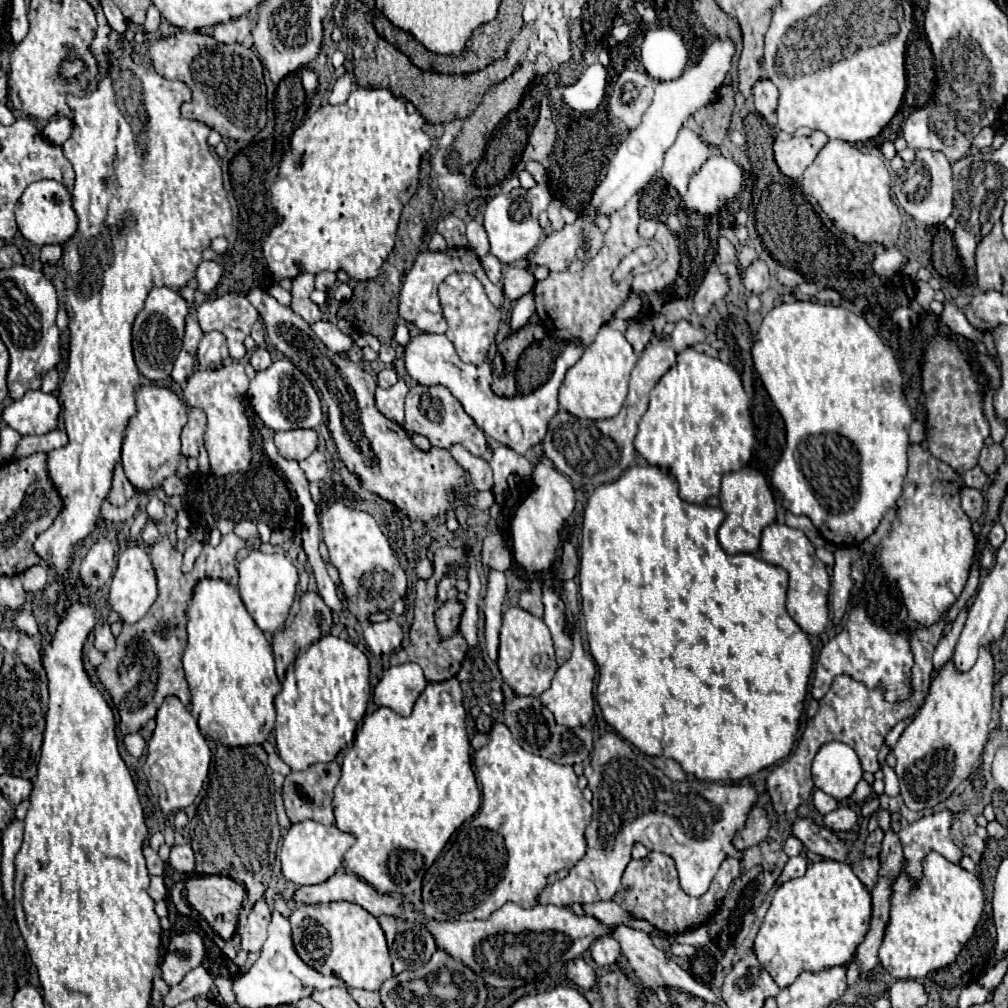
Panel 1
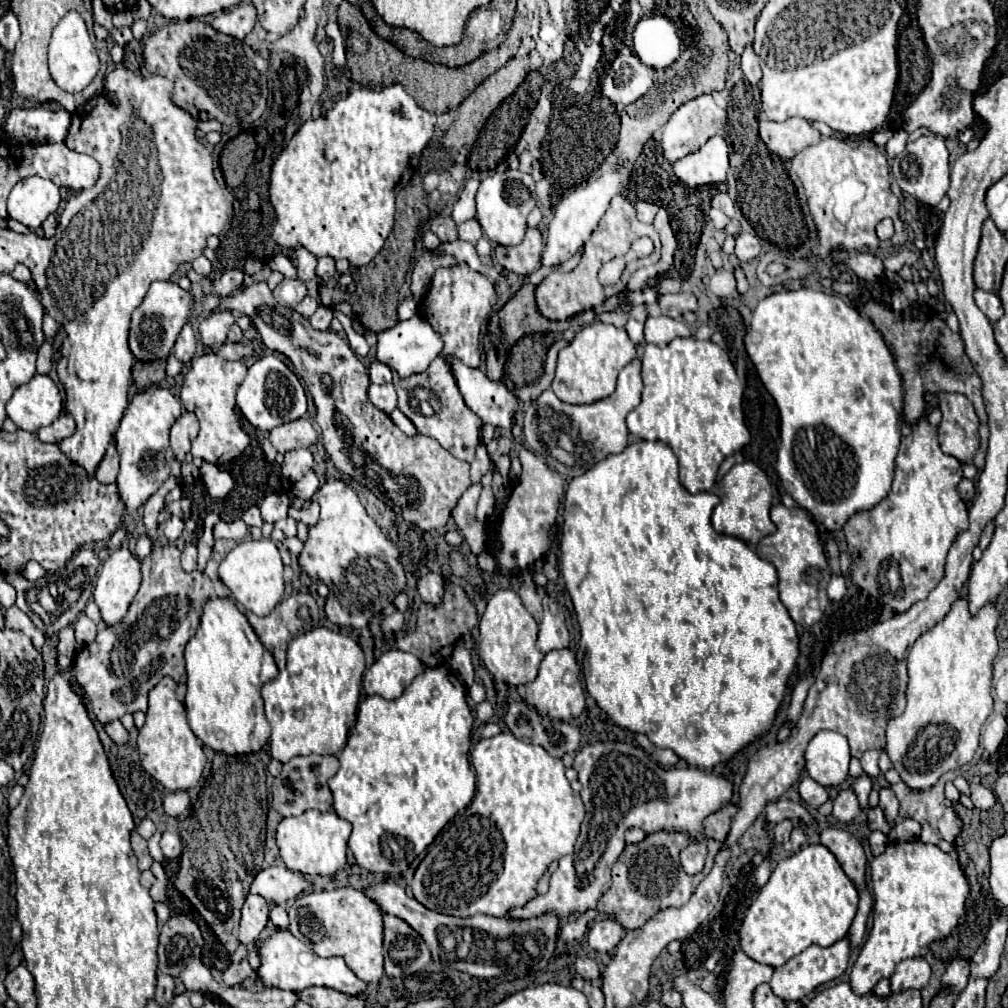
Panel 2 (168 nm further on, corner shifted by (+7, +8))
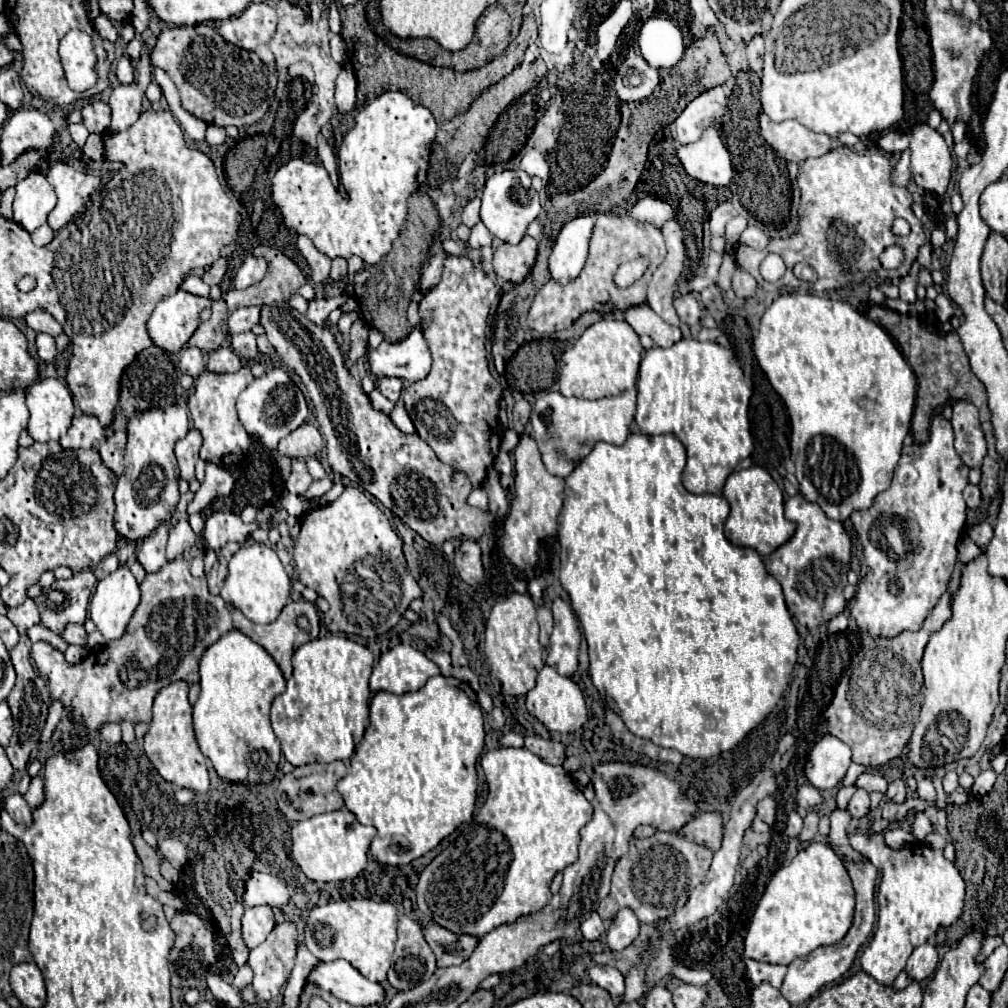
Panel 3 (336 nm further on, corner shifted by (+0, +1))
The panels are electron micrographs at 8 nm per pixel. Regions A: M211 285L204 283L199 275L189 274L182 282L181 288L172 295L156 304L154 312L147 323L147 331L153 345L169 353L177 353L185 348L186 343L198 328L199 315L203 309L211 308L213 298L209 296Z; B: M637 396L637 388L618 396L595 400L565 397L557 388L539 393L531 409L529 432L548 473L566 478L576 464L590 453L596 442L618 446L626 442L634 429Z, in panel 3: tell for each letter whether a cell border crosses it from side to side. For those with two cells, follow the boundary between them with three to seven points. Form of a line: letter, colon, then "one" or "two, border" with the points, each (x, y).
A: two, border (181, 288), (193, 294), (209, 296)
B: one

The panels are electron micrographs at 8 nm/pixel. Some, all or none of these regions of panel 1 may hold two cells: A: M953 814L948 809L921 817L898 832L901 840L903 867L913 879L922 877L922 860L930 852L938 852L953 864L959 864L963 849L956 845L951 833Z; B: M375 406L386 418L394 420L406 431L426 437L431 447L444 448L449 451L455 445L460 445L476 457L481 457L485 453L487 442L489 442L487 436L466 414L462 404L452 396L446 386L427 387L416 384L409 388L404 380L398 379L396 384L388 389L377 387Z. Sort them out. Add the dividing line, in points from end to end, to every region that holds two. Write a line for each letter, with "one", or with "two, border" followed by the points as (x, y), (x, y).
A: one
B: two, border (409, 388), (404, 397), (403, 425)

